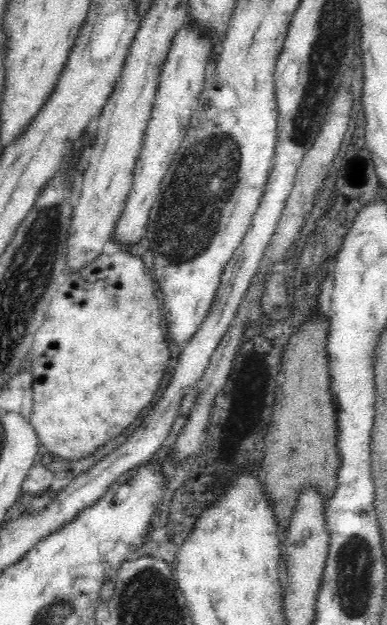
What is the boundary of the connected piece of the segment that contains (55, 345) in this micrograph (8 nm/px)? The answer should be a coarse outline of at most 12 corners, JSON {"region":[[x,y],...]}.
{"region":[[142,258],[66,272],[27,355],[60,458],[136,420],[172,348]]}

